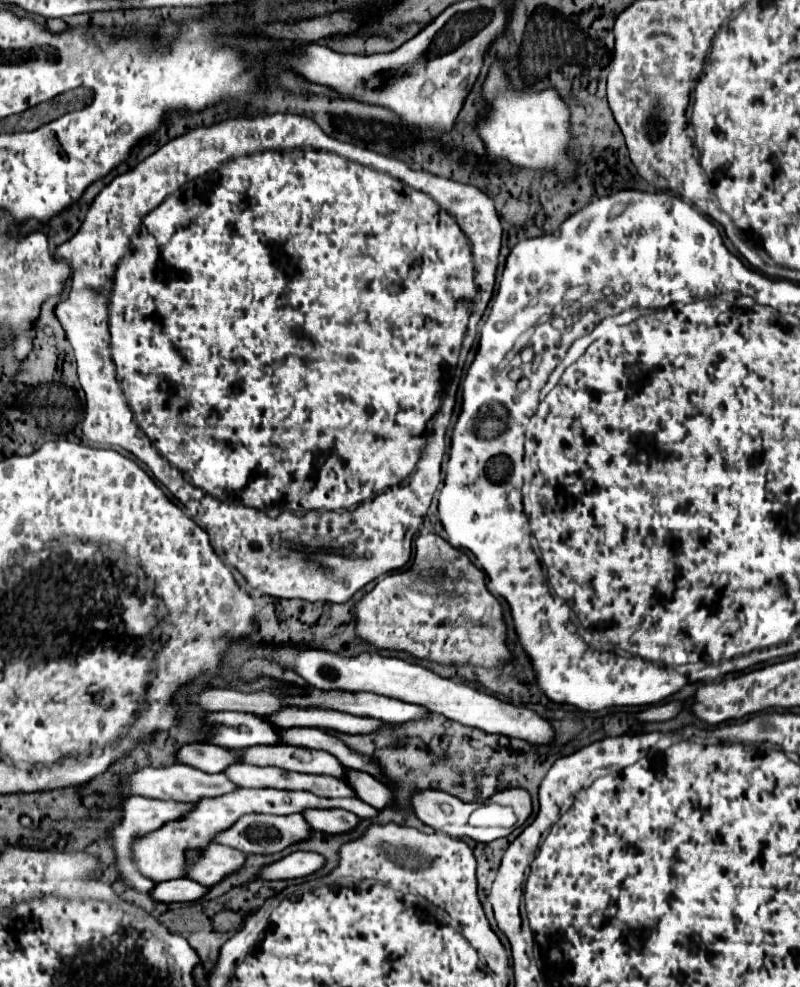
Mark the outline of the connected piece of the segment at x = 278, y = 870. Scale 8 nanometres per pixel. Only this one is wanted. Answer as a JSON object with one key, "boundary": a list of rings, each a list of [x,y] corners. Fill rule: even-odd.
{"boundary":[[[291,852],[289,856],[261,866],[259,878],[263,880],[285,880],[285,878],[305,878],[323,866],[323,856],[315,852]]]}

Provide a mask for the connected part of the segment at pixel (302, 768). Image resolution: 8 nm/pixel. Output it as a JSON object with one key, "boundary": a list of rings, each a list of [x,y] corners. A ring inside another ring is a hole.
{"boundary":[[[277,744],[277,746],[251,746],[251,748],[241,748],[237,752],[241,762],[255,764],[255,766],[277,766],[293,772],[329,774],[335,778],[343,778],[345,772],[339,760],[323,750]]]}

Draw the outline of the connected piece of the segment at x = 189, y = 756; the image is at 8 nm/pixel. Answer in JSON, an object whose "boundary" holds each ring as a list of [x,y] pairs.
{"boundary":[[[185,744],[177,750],[175,760],[203,772],[223,772],[223,768],[237,762],[237,752],[211,744]]]}

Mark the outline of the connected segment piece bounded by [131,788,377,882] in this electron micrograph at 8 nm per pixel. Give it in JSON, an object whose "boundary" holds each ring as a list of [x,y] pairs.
{"boundary":[[[237,788],[237,790],[223,794],[223,796],[201,798],[193,804],[191,812],[187,812],[185,816],[171,820],[145,836],[135,838],[131,842],[133,864],[145,878],[149,878],[153,882],[181,878],[185,874],[185,850],[187,848],[203,848],[205,844],[211,842],[211,836],[215,836],[215,832],[229,828],[239,816],[243,816],[247,812],[293,814],[293,812],[301,812],[303,808],[345,808],[345,810],[351,810],[353,814],[357,814],[359,818],[373,818],[377,812],[375,808],[371,808],[369,804],[365,804],[359,798],[321,798],[321,796],[317,796],[313,792],[305,792],[305,790],[291,792],[291,790],[277,790],[277,788]]]}

